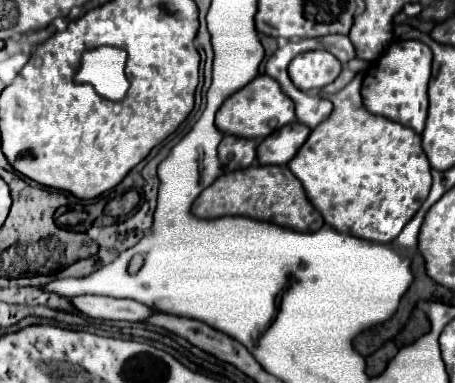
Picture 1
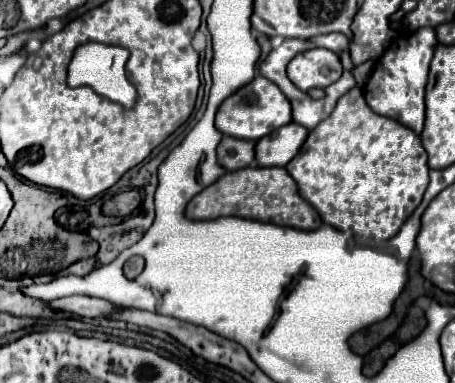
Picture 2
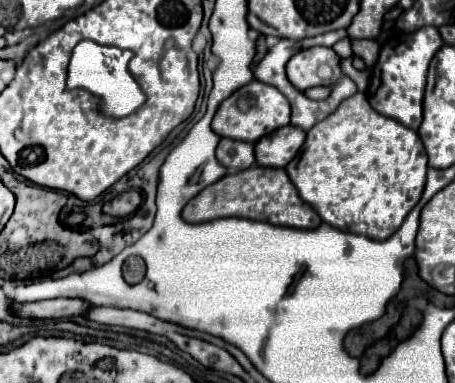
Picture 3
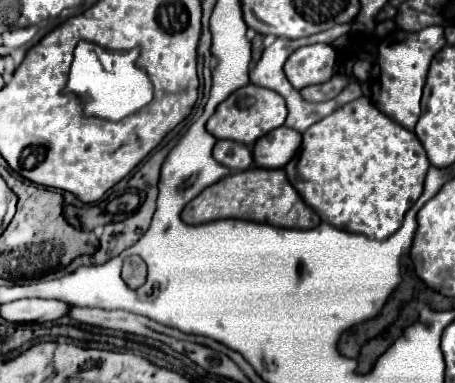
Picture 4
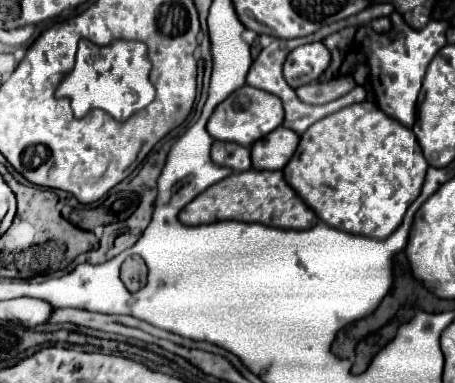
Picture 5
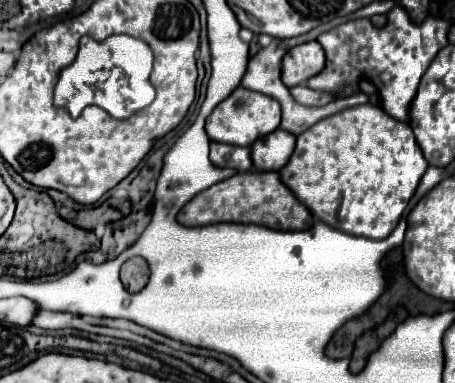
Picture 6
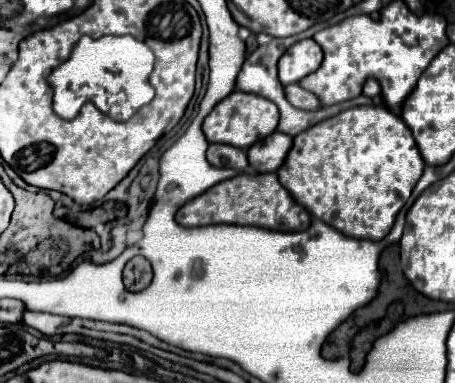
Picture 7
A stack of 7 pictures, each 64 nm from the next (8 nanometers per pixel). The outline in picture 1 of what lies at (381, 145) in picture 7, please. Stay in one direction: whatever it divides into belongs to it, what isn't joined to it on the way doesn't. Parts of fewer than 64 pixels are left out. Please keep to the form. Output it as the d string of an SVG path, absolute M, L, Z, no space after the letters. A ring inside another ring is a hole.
M356 74L352 82L346 84L340 92L328 96L334 104L334 112L330 114L330 118L326 118L312 130L306 144L300 148L288 168L302 182L308 200L324 216L328 226L362 240L388 244L402 232L402 228L410 222L410 218L428 198L432 186L430 164L422 150L422 140L416 132L384 116L376 116L364 110L360 98L360 84L362 74Z

